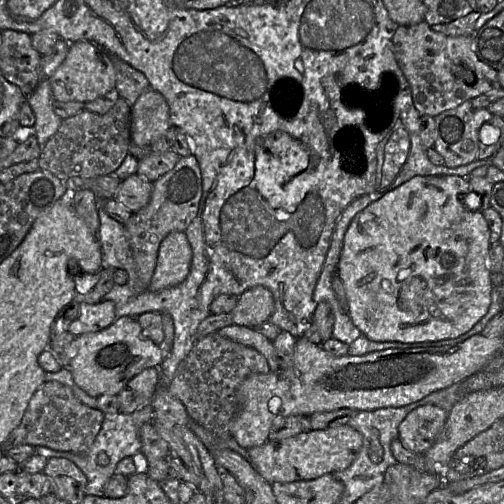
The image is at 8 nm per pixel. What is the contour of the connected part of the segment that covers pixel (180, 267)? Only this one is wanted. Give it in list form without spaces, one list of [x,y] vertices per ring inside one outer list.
[[[171,232],[161,242],[149,290],[158,292],[182,283],[190,272],[192,248],[185,232]]]

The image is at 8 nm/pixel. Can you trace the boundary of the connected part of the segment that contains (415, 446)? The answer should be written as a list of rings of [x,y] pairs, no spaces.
[[[423,405],[412,410],[399,424],[400,441],[410,451],[423,454],[434,444],[447,415],[444,409],[434,405]]]

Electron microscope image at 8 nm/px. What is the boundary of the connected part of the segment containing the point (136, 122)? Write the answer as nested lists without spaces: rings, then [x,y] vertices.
[[[149,88],[132,105],[130,133],[137,146],[150,146],[171,127],[169,106],[159,92]]]

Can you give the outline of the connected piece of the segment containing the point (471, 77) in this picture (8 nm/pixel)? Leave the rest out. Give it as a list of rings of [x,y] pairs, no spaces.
[[[422,21],[399,26],[392,42],[396,60],[410,84],[414,106],[421,116],[435,117],[465,101],[501,88],[498,71],[482,62],[473,50],[473,36],[447,36],[432,30],[426,21]]]

